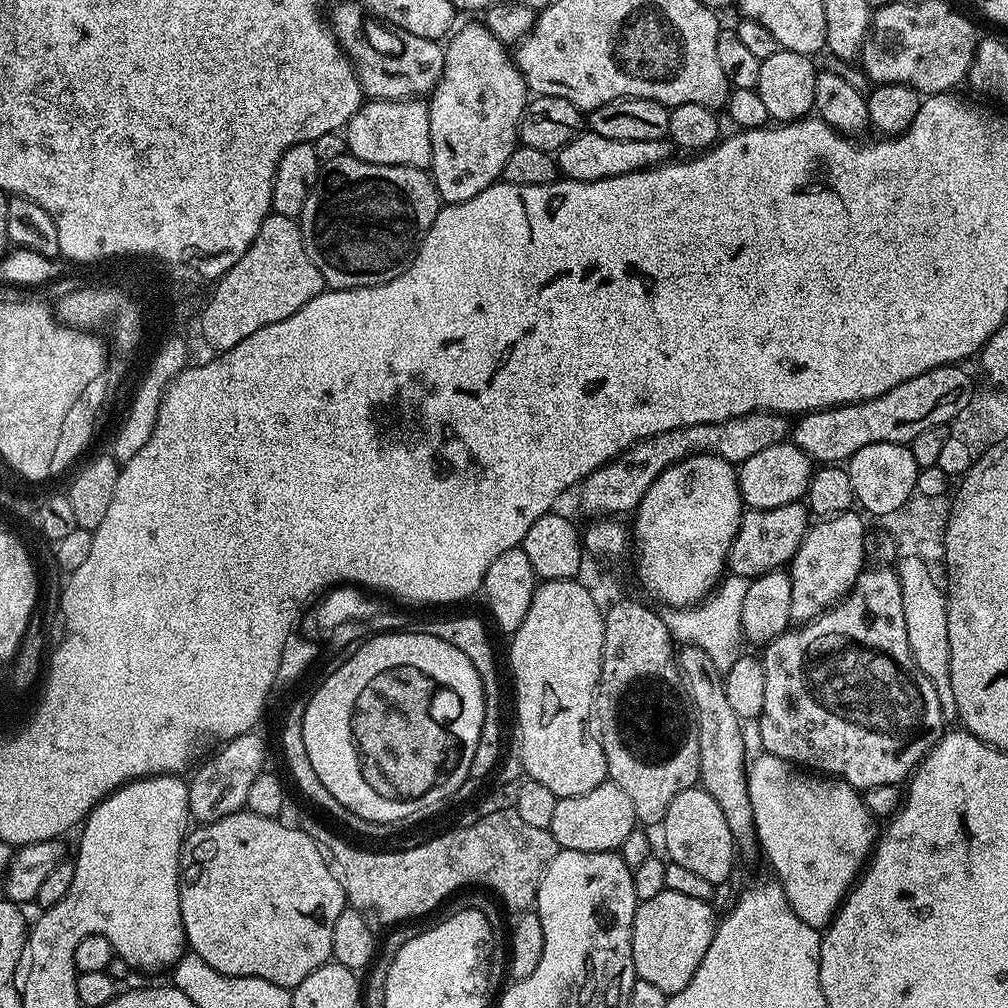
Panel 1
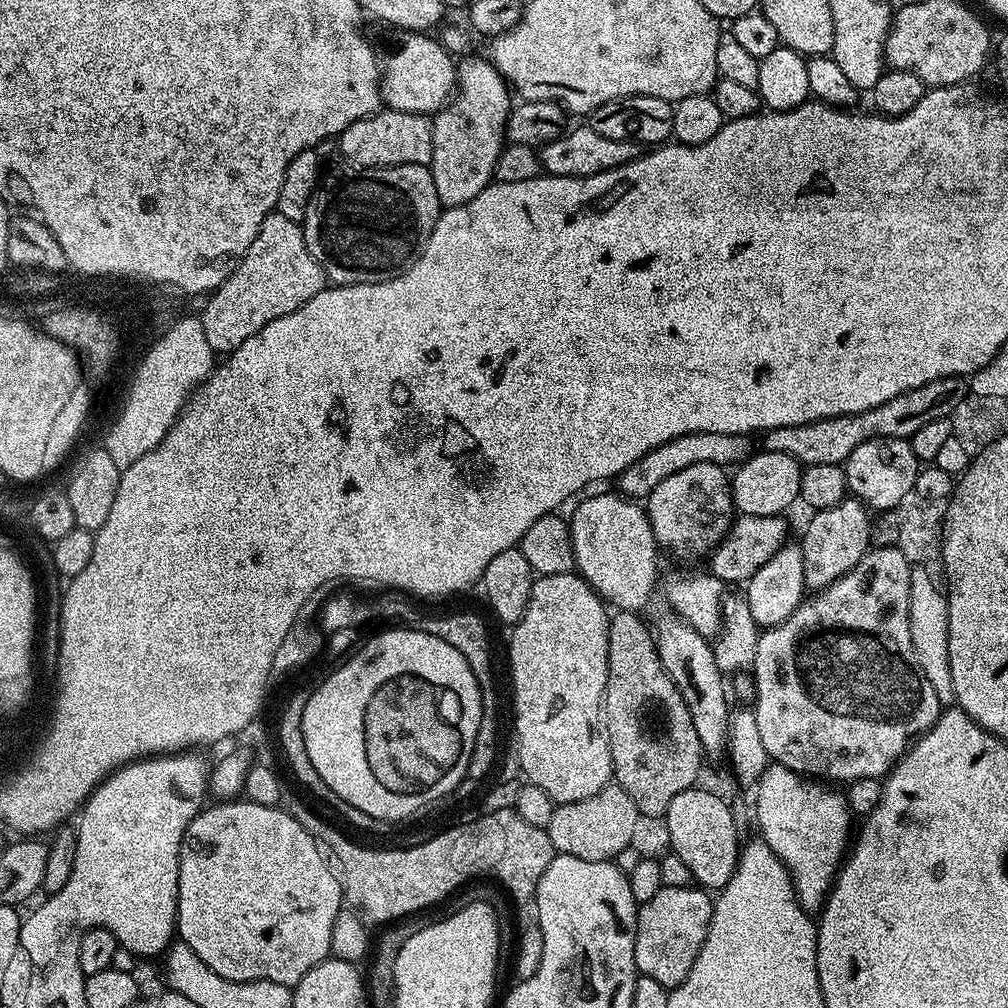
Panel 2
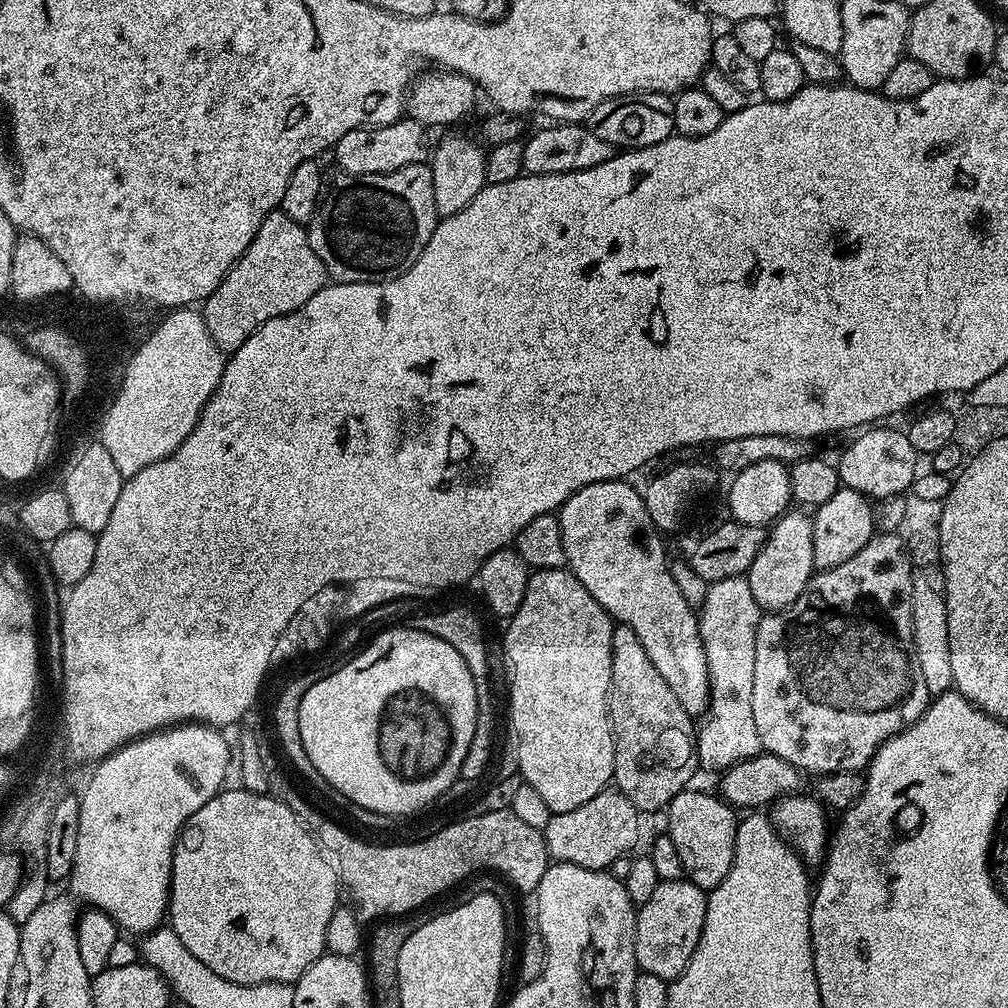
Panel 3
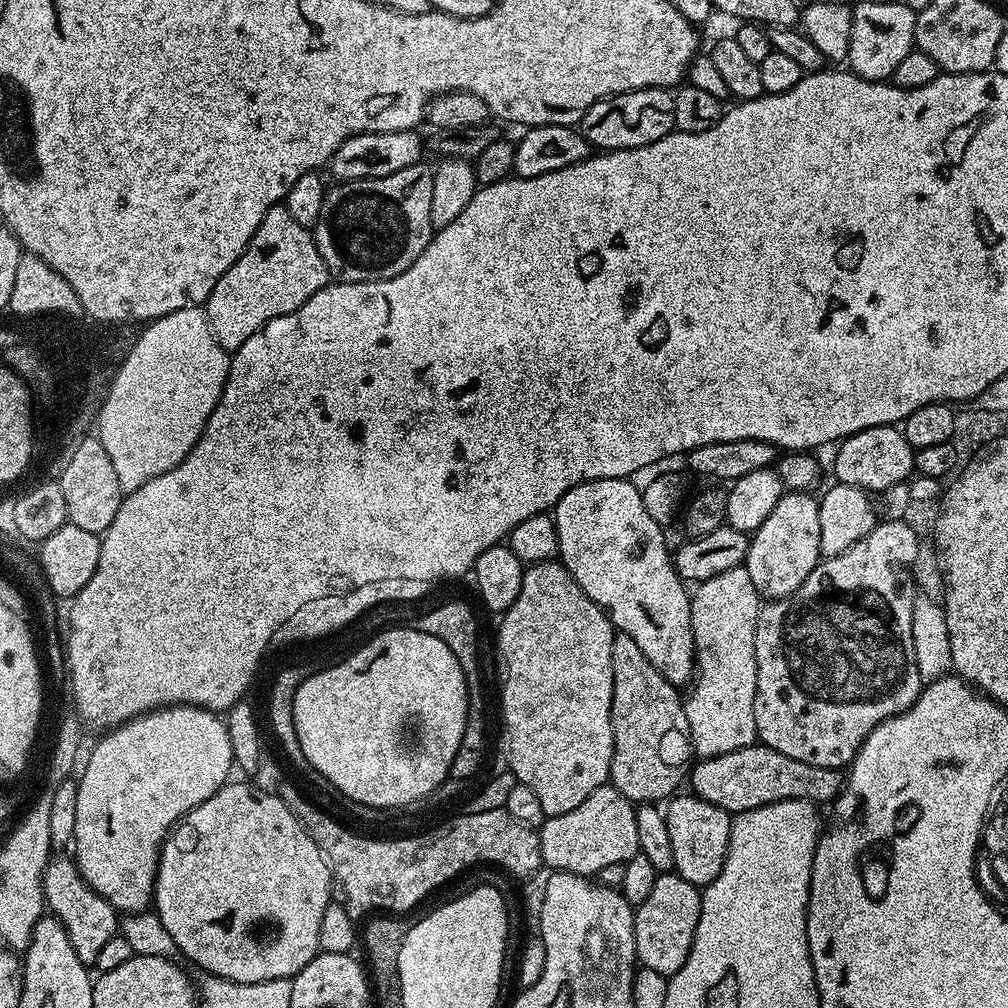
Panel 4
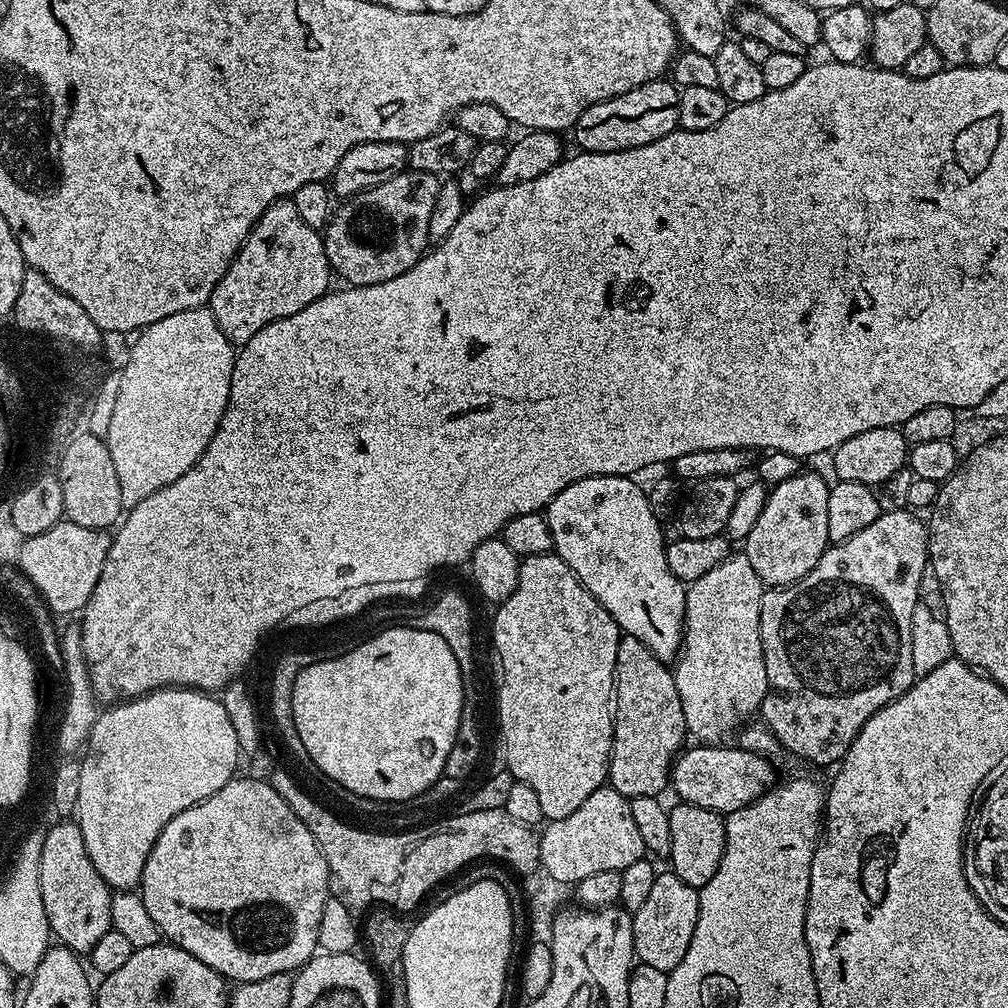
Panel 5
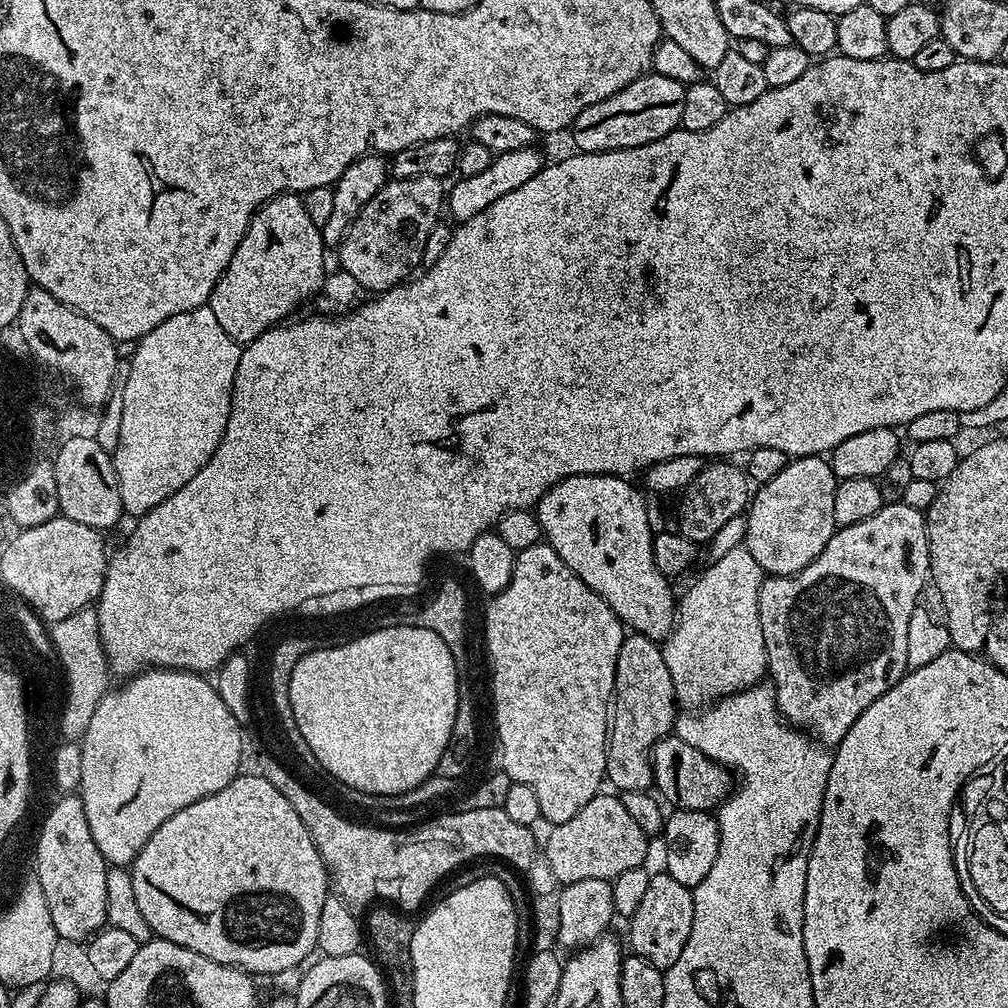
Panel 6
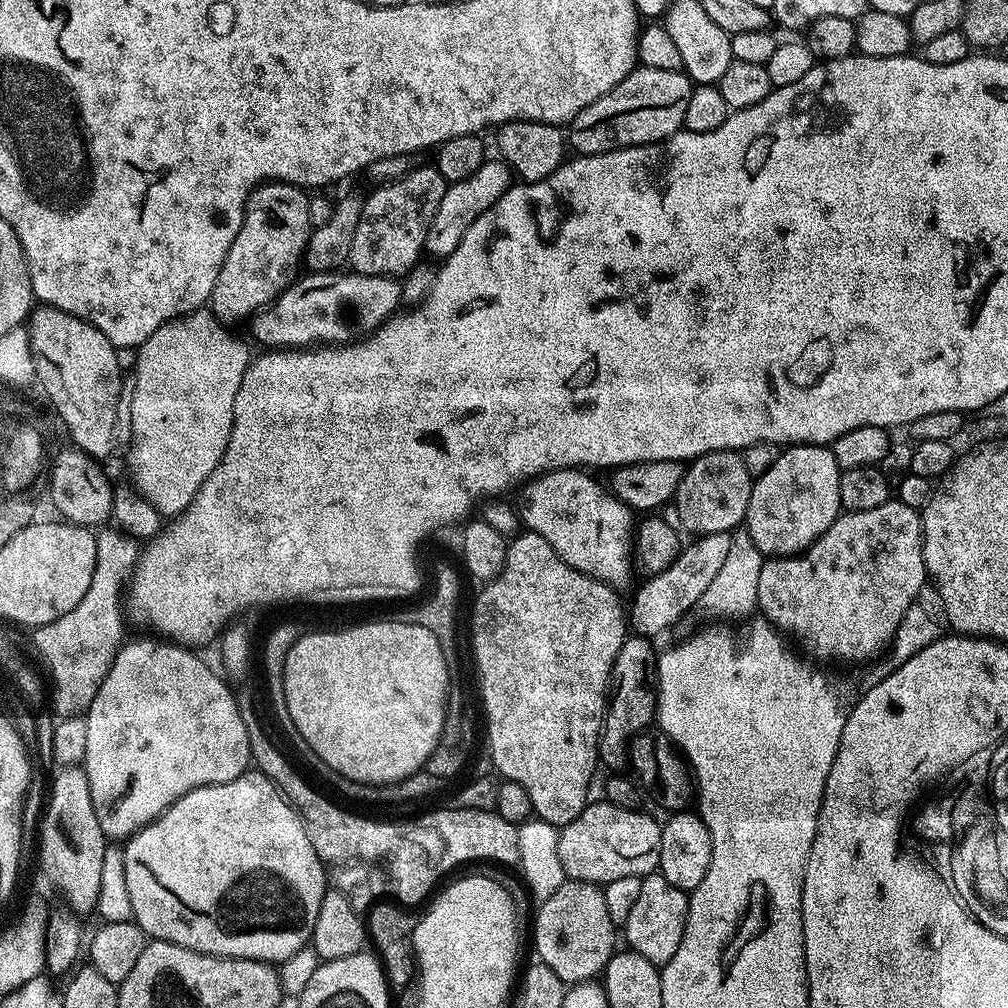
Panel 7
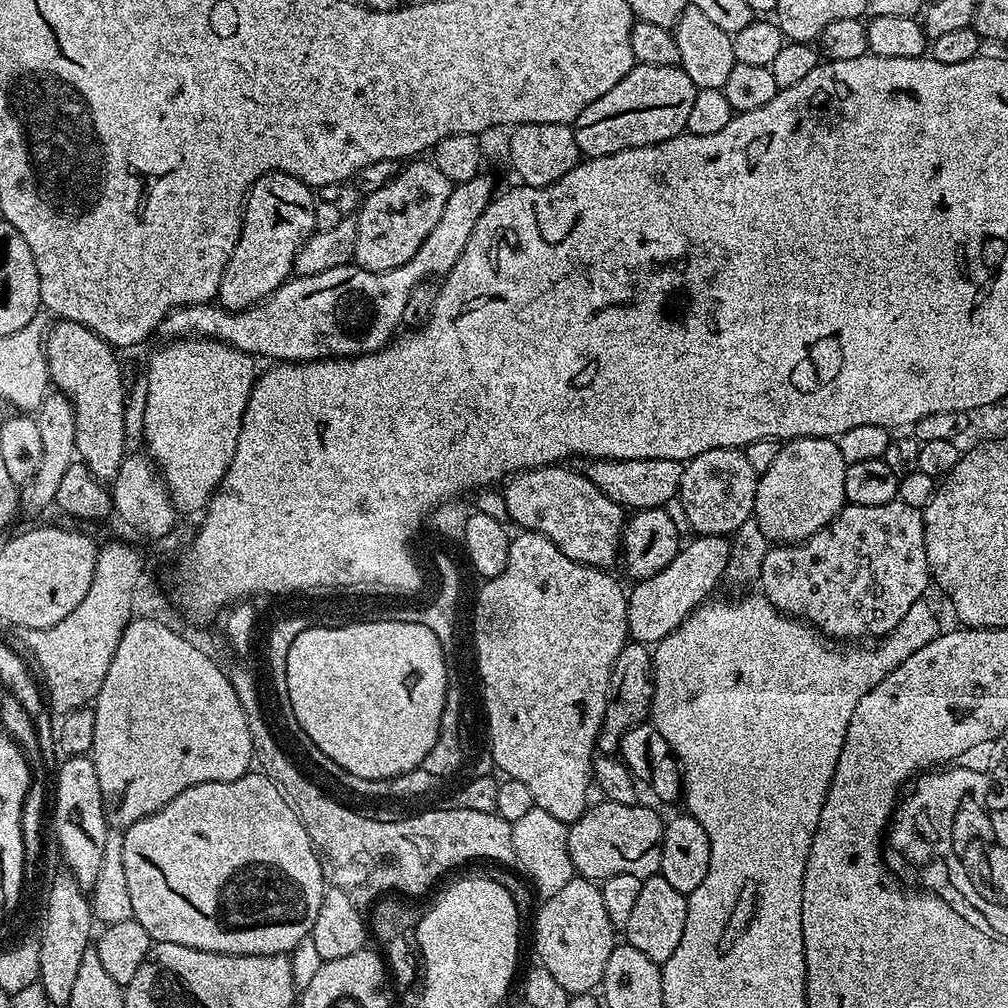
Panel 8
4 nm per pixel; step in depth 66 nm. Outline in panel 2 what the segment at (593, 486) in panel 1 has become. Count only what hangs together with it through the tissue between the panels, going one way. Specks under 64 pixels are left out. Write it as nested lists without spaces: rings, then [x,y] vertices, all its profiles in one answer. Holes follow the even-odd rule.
[[[705,432],[682,434],[678,438],[670,438],[670,442],[662,442],[662,446],[650,450],[642,458],[638,458],[638,462],[626,466],[620,472],[619,495],[629,498],[646,498],[652,493],[654,486],[658,486],[658,482],[670,478],[670,474],[678,474],[678,470],[686,466],[695,464],[739,465],[747,460],[753,451],[752,444],[748,440],[751,439],[744,434],[740,436],[738,434],[706,434]]]

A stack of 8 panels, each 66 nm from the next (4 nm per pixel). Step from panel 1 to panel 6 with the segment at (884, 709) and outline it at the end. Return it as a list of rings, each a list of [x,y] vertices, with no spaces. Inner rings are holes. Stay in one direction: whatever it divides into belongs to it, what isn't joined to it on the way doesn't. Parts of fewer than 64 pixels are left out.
[[[888,502],[870,518],[862,518],[862,522],[854,522],[845,528],[837,527],[836,533],[826,542],[826,550],[810,562],[802,570],[798,570],[792,576],[768,576],[761,582],[761,590],[758,594],[758,614],[761,616],[762,636],[765,638],[765,654],[768,657],[767,675],[771,678],[770,684],[776,694],[776,709],[781,717],[791,727],[807,734],[811,739],[824,746],[835,746],[846,738],[846,730],[858,722],[862,710],[870,706],[890,686],[894,686],[901,680],[908,666],[908,643],[906,634],[910,626],[910,614],[918,607],[922,586],[930,580],[930,550],[928,549],[928,521],[925,513],[914,510],[914,506],[906,506],[903,502]]]

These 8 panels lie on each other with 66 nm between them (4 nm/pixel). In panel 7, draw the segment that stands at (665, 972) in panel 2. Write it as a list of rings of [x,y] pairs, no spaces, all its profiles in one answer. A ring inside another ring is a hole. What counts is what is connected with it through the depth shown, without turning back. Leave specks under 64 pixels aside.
[[[649,874],[642,879],[642,891],[638,893],[636,905],[630,909],[630,918],[622,926],[622,936],[628,939],[627,947],[642,954],[652,964],[663,966],[674,958],[678,942],[686,926],[689,893],[678,886],[670,886],[666,878],[659,874]]]

